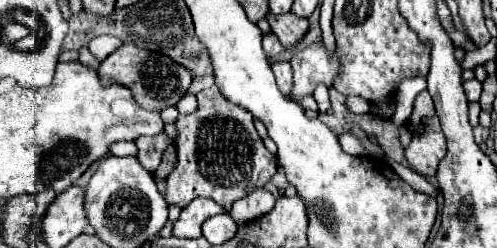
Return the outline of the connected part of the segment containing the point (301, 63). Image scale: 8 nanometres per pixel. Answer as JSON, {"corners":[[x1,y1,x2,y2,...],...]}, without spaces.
{"corners":[[322,42,308,46,306,50,298,52,292,58,294,68,294,94,314,94,316,86,324,82,326,86,332,86,338,70,338,58,330,58,322,46]]}

